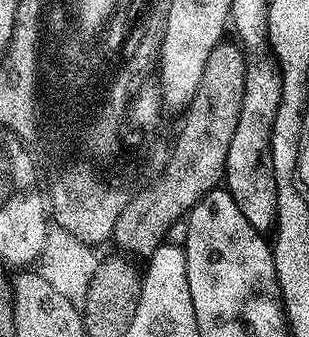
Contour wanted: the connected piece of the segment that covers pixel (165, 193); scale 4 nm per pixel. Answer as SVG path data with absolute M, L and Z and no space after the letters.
M220 42L205 61L201 86L197 86L197 94L193 94L182 113L183 125L179 128L179 137L170 145L167 164L154 177L155 181L143 184L117 218L113 240L124 248L120 248L124 253L140 258L152 256L168 239L167 231L178 220L180 223L205 194L220 187L224 179L229 141L237 131L237 114L241 114L247 65L242 47L235 42L227 43Z

